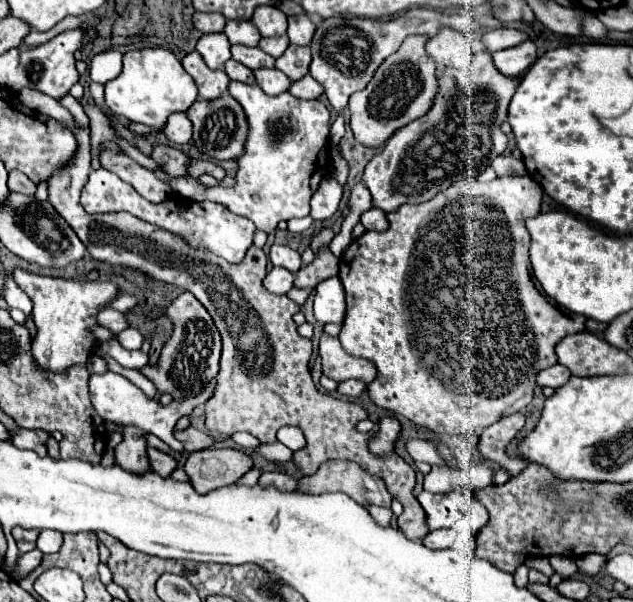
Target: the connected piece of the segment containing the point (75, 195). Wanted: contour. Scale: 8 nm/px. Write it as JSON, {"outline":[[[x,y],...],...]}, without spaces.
{"outline":[[[72,95],[62,97],[60,105],[64,109],[68,109],[76,121],[74,135],[78,141],[78,149],[76,149],[76,159],[72,159],[72,163],[68,163],[68,167],[64,167],[64,171],[56,171],[56,175],[52,175],[52,179],[50,179],[50,197],[48,199],[54,205],[54,209],[68,221],[68,225],[76,231],[76,235],[80,237],[80,241],[86,245],[88,253],[94,259],[100,259],[100,261],[116,265],[116,267],[128,267],[132,271],[140,271],[148,277],[178,285],[178,287],[194,293],[196,299],[208,309],[208,313],[212,315],[212,319],[222,335],[222,359],[220,359],[218,387],[216,387],[214,397],[206,403],[206,427],[210,431],[224,433],[226,437],[230,437],[236,431],[248,431],[254,437],[258,437],[262,443],[274,443],[276,431],[282,425],[300,427],[306,435],[308,445],[304,449],[300,449],[298,453],[294,453],[294,459],[296,459],[296,465],[300,465],[300,469],[304,471],[304,475],[316,473],[318,467],[330,459],[346,459],[346,461],[358,463],[362,469],[370,471],[372,475],[382,477],[388,491],[402,501],[404,513],[398,517],[398,527],[410,539],[420,541],[430,529],[424,519],[424,509],[420,507],[418,499],[414,499],[414,495],[412,495],[414,485],[416,485],[414,469],[396,453],[390,453],[384,457],[372,455],[372,451],[368,449],[368,443],[374,437],[374,433],[356,431],[356,423],[366,419],[368,413],[358,403],[330,397],[316,389],[316,385],[310,377],[310,369],[308,369],[308,361],[312,357],[312,341],[300,337],[296,331],[296,323],[292,321],[292,315],[300,307],[286,295],[274,295],[274,293],[266,291],[266,287],[262,285],[262,279],[266,277],[266,261],[268,261],[266,253],[258,247],[250,247],[246,257],[236,265],[236,263],[228,263],[208,251],[188,247],[188,243],[184,243],[184,239],[180,239],[180,235],[172,235],[170,231],[164,231],[162,227],[152,227],[150,223],[146,223],[134,215],[128,215],[128,213],[88,215],[80,207],[80,189],[84,187],[84,183],[88,179],[88,171],[90,171],[90,121],[88,121],[88,115],[84,113],[82,105]]]}

